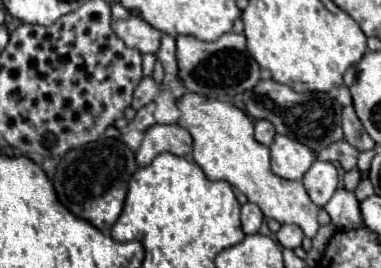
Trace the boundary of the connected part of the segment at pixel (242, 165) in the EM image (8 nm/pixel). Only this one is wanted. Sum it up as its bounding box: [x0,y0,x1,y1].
[177,94,319,238]

